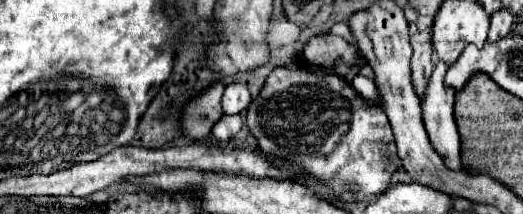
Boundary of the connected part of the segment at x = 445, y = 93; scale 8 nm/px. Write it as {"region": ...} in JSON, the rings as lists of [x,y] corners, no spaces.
{"region":[[[442,60],[436,62],[434,72],[432,72],[432,76],[428,80],[428,86],[424,90],[424,96],[422,96],[422,120],[424,120],[426,132],[428,132],[430,144],[442,156],[444,164],[450,170],[462,172],[464,168],[462,168],[462,160],[460,160],[460,136],[458,136],[456,122],[454,122],[454,116],[452,116],[452,106],[454,106],[456,90],[452,86],[444,84],[444,72],[448,72],[448,64],[444,64]]]}

